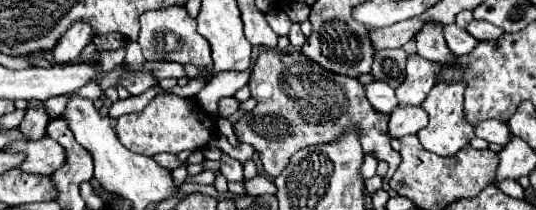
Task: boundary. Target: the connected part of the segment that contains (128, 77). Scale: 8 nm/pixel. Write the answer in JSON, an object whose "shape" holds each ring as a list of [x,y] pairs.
{"shape":[[[118,66],[116,70],[112,70],[108,76],[104,76],[100,80],[102,90],[106,90],[108,86],[116,86],[116,84],[124,86],[132,96],[138,96],[138,94],[146,92],[152,84],[156,84],[156,80],[146,72],[130,72],[124,66]]]}

